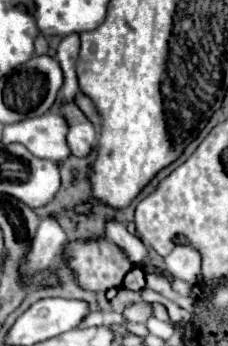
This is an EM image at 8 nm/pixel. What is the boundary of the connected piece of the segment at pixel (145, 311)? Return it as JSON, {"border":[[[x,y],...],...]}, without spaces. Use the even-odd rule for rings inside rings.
{"border":[[[130,304],[126,306],[126,310],[122,312],[122,316],[130,322],[146,322],[148,316],[152,314],[150,304]]]}

